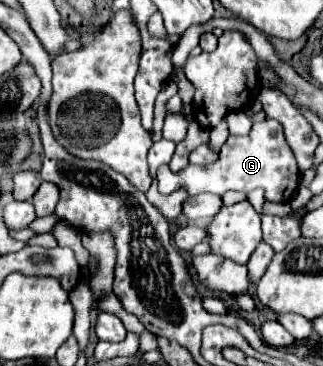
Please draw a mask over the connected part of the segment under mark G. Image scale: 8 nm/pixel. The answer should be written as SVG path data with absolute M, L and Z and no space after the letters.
M267 118L265 122L255 122L247 136L229 136L213 164L189 164L177 174L171 172L167 164L163 164L157 172L157 180L161 194L171 194L181 186L187 188L189 196L201 193L225 194L229 190L251 192L255 188L263 188L265 200L283 202L285 196L285 202L289 202L299 186L299 168L289 144L285 142L283 128L279 128L277 120Z

